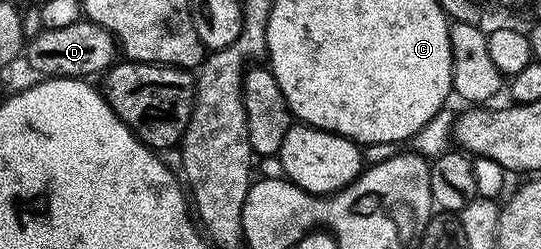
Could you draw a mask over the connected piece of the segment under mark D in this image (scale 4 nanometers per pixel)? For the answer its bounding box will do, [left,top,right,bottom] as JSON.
[22,19,118,79]

